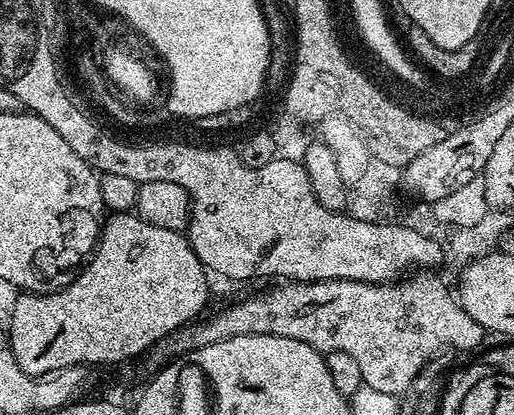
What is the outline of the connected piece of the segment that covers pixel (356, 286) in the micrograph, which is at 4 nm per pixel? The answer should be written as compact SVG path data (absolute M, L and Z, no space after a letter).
M413 273L408 277L402 278L400 281L394 282L392 285L387 283L364 283L363 281L351 281L350 279L319 279L316 283L299 283L296 281L285 281L281 287L273 287L270 291L265 291L262 295L253 295L250 299L241 299L238 303L233 303L230 307L222 309L218 315L210 317L206 323L202 321L194 322L192 325L186 325L179 331L173 332L172 335L162 339L155 348L155 354L161 358L161 361L173 361L178 357L184 356L190 351L194 351L197 347L203 345L215 345L215 341L227 341L227 337L247 337L248 335L274 335L275 337L291 337L295 341L303 341L307 345L311 345L316 351L328 353L338 351L339 353L347 353L350 357L355 357L356 363L359 365L359 373L361 374L361 382L371 389L379 389L383 393L391 393L398 397L404 396L405 390L412 388L417 382L417 376L421 370L430 362L432 355L440 353L444 347L449 347L453 343L453 347L457 351L469 351L472 347L477 347L481 343L481 338L487 335L484 327L480 327L472 317L470 317L464 309L462 309L458 296L453 295L445 288L445 283L439 276L433 275L437 273Z

